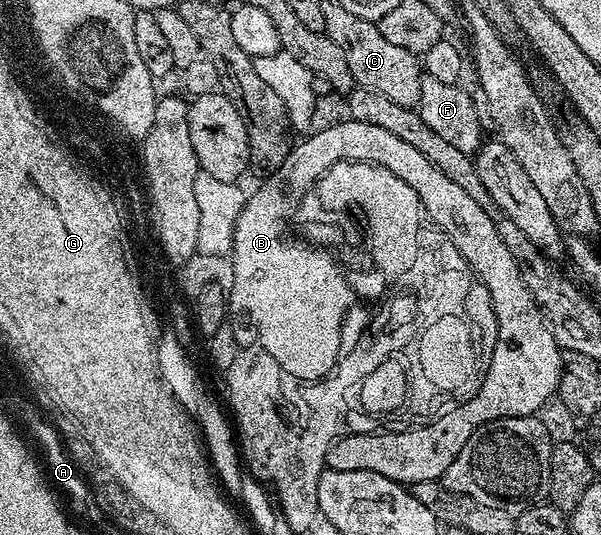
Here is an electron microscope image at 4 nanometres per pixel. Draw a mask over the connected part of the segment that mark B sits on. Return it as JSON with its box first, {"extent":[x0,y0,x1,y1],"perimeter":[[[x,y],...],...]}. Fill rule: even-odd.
{"extent":[227,120,563,484],"perimeter":[[[352,120],[344,121],[345,122],[337,122],[334,126],[327,127],[326,130],[314,129],[312,133],[305,136],[310,136],[310,138],[305,138],[302,142],[300,139],[300,141],[294,145],[293,149],[289,151],[287,160],[283,160],[283,164],[279,169],[277,169],[274,174],[268,175],[268,177],[262,181],[265,183],[263,183],[254,194],[250,193],[248,197],[246,197],[245,206],[242,208],[242,211],[239,212],[238,219],[235,220],[233,232],[233,248],[231,251],[231,259],[233,258],[233,283],[228,283],[227,286],[227,297],[229,300],[227,330],[233,333],[233,338],[238,342],[236,344],[238,347],[244,348],[246,346],[258,346],[259,344],[263,344],[264,346],[269,346],[269,350],[273,350],[273,354],[277,354],[277,358],[281,358],[283,364],[291,364],[292,366],[304,366],[308,364],[314,372],[327,371],[328,361],[332,357],[332,353],[337,351],[337,326],[341,323],[341,310],[345,310],[345,306],[349,302],[349,290],[345,290],[345,282],[341,282],[341,274],[337,274],[337,270],[333,270],[333,262],[329,262],[329,258],[323,258],[321,249],[313,248],[313,251],[309,252],[308,248],[305,247],[308,245],[289,242],[289,238],[285,238],[285,222],[287,216],[291,216],[293,209],[300,206],[301,203],[305,201],[313,185],[318,182],[321,186],[321,194],[323,197],[338,201],[339,204],[345,206],[359,208],[359,212],[365,212],[365,216],[369,216],[371,222],[377,222],[377,224],[373,224],[373,226],[375,226],[377,230],[381,230],[381,234],[387,234],[387,238],[393,238],[393,242],[395,242],[395,244],[393,244],[393,248],[395,248],[393,252],[395,252],[395,254],[397,254],[397,248],[399,248],[399,242],[397,242],[397,240],[399,240],[399,238],[403,240],[405,234],[409,232],[409,258],[411,258],[413,246],[415,246],[415,238],[417,238],[417,236],[415,236],[417,206],[427,208],[427,212],[431,216],[433,223],[443,230],[449,239],[453,241],[455,248],[459,248],[463,260],[467,260],[467,264],[473,270],[475,277],[485,285],[485,293],[491,296],[491,304],[495,308],[495,320],[497,321],[497,343],[495,344],[493,355],[489,361],[489,369],[484,371],[482,378],[485,379],[482,380],[481,387],[477,390],[477,395],[475,395],[470,402],[462,401],[460,404],[457,404],[462,404],[462,406],[454,405],[452,408],[446,409],[444,413],[442,413],[446,413],[442,418],[437,416],[428,424],[414,425],[417,426],[414,430],[398,428],[392,432],[378,432],[376,434],[346,434],[344,438],[334,440],[329,446],[329,451],[325,457],[325,465],[328,469],[338,470],[339,472],[379,472],[379,476],[387,476],[387,480],[395,480],[402,484],[436,482],[444,479],[447,468],[451,468],[451,460],[455,460],[455,456],[459,456],[463,444],[467,444],[467,440],[472,436],[473,431],[476,430],[477,427],[484,426],[486,422],[494,422],[500,418],[527,418],[536,415],[538,413],[537,409],[539,409],[549,397],[552,399],[554,395],[556,395],[557,385],[561,379],[563,351],[561,347],[557,345],[557,341],[553,335],[553,329],[550,328],[548,322],[546,322],[544,316],[542,316],[541,309],[535,304],[535,300],[531,296],[531,292],[527,288],[527,284],[519,272],[519,264],[515,264],[515,256],[511,256],[510,250],[507,249],[507,244],[503,244],[503,236],[499,236],[499,232],[495,228],[491,216],[487,216],[487,212],[483,212],[483,208],[479,208],[479,204],[475,204],[475,200],[471,200],[471,196],[467,196],[467,192],[463,192],[463,188],[459,188],[459,184],[455,184],[455,180],[449,179],[448,176],[443,176],[443,172],[439,172],[439,168],[435,168],[435,164],[431,164],[431,160],[427,160],[427,156],[423,156],[423,152],[418,152],[416,148],[411,148],[411,144],[407,144],[407,140],[399,140],[399,136],[387,132],[387,128],[379,128],[376,124],[367,124],[366,122],[355,122]],[[385,228],[395,228],[395,232],[391,234],[391,232],[387,232]]]}

